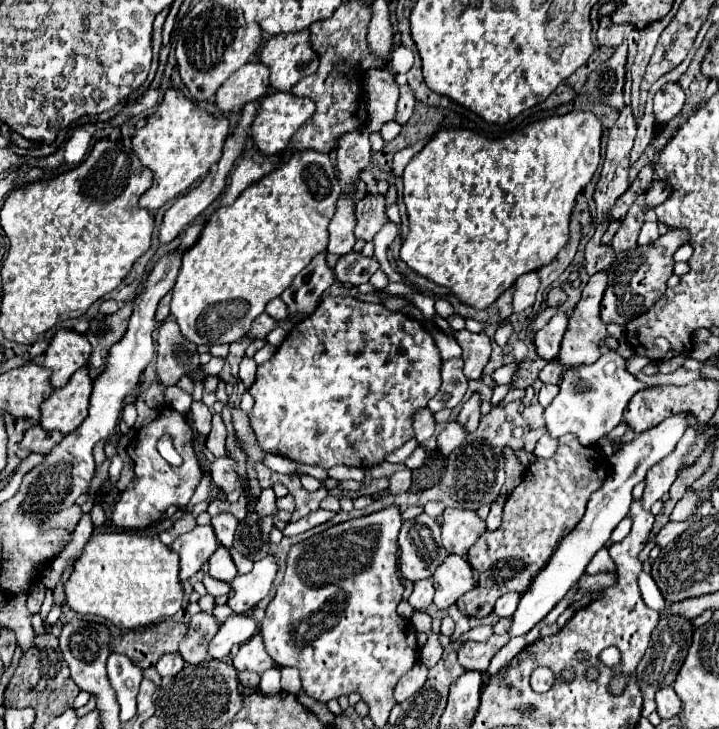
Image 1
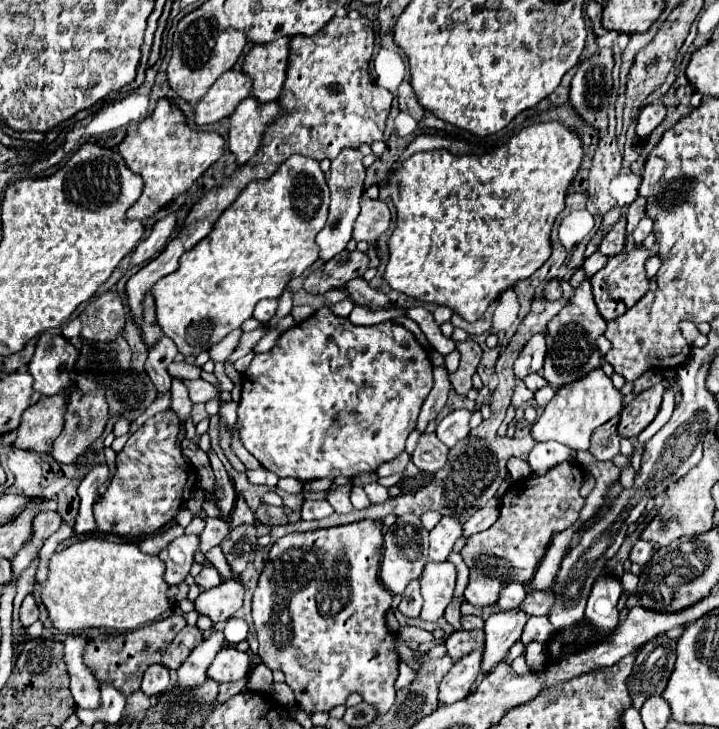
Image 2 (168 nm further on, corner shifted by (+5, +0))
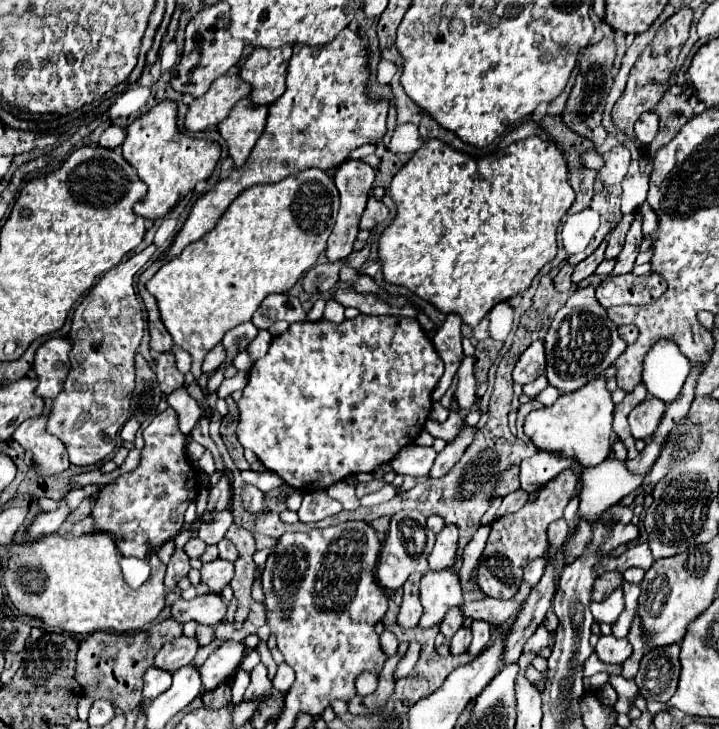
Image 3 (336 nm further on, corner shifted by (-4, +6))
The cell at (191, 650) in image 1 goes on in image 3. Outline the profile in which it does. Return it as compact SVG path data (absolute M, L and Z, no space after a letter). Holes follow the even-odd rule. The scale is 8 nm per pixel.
M182 635L182 637L174 639L172 643L166 643L160 649L160 653L154 659L154 667L160 667L160 669L164 669L168 673L174 673L180 667L186 667L194 659L196 651L198 651L196 639L194 637L190 639L190 637Z

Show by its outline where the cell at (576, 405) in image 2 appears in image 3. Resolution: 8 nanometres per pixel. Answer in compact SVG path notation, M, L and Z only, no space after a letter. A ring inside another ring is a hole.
M598 377L574 393L560 395L554 405L530 411L524 421L524 433L540 451L570 457L582 467L594 467L610 455L610 443L614 437L612 409L614 403L606 389L606 381Z

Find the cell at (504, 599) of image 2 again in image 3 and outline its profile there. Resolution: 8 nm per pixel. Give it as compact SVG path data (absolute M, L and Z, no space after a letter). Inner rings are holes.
M544 555L544 557L538 557L538 559L534 559L534 561L530 561L530 563L524 567L524 583L528 583L530 587L536 585L536 583L540 581L542 573L544 573L546 563L548 563L546 555Z

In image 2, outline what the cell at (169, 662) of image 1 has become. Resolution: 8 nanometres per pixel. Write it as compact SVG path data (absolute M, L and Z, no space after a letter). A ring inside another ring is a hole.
M155 663L147 669L147 673L143 675L143 681L141 681L141 689L147 693L147 695L157 695L161 691L165 691L171 683L171 673L169 669L163 665L163 663Z

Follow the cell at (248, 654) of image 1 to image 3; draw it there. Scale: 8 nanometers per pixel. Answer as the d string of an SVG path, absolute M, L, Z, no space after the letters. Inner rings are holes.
M222 643L198 669L202 679L202 689L212 691L232 677L244 657L242 643Z

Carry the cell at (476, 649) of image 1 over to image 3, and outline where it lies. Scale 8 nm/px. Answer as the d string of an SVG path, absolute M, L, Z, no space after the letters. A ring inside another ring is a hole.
M462 627L462 629L460 629L460 631L450 639L450 653L452 653L452 655L466 653L470 641L472 641L472 633L470 633L470 629Z

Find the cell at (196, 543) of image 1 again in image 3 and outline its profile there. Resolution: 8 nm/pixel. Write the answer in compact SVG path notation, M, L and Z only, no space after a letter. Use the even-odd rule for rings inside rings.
M182 549L174 551L174 555L172 555L170 563L168 563L168 569L166 569L166 579L164 579L164 585L166 585L168 591L170 591L172 587L176 587L176 583L178 583L182 577L188 575L188 571L190 571L190 563L188 563L188 561L190 561L190 559L188 559L188 555L186 555Z

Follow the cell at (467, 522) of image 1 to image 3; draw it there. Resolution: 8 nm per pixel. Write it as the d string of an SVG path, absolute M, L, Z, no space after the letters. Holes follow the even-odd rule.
M446 525L434 543L432 553L428 555L428 567L432 571L442 571L454 565L456 561L456 549L458 549L458 531L452 525Z

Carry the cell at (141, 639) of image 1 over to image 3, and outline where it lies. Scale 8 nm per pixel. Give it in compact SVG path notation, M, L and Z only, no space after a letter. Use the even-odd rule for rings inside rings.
M172 619L160 621L146 631L138 631L136 635L110 635L106 631L86 637L80 643L76 655L76 681L82 691L90 699L106 699L118 711L126 713L142 705L142 677L152 667L152 659L160 651L160 647L182 635L182 625L172 623Z

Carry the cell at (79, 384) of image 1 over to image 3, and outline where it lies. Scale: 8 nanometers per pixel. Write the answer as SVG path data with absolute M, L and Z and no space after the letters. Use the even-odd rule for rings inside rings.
M44 415L28 419L16 429L12 439L32 453L32 465L38 473L56 475L66 471L70 467L70 461L64 443L54 435L48 435L44 423L46 423Z

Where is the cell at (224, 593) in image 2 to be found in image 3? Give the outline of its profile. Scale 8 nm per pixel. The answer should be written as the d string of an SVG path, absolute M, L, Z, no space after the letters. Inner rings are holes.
M200 595L190 601L174 601L170 605L170 611L170 617L178 623L196 621L200 625L216 625L226 617L226 603L220 595Z

